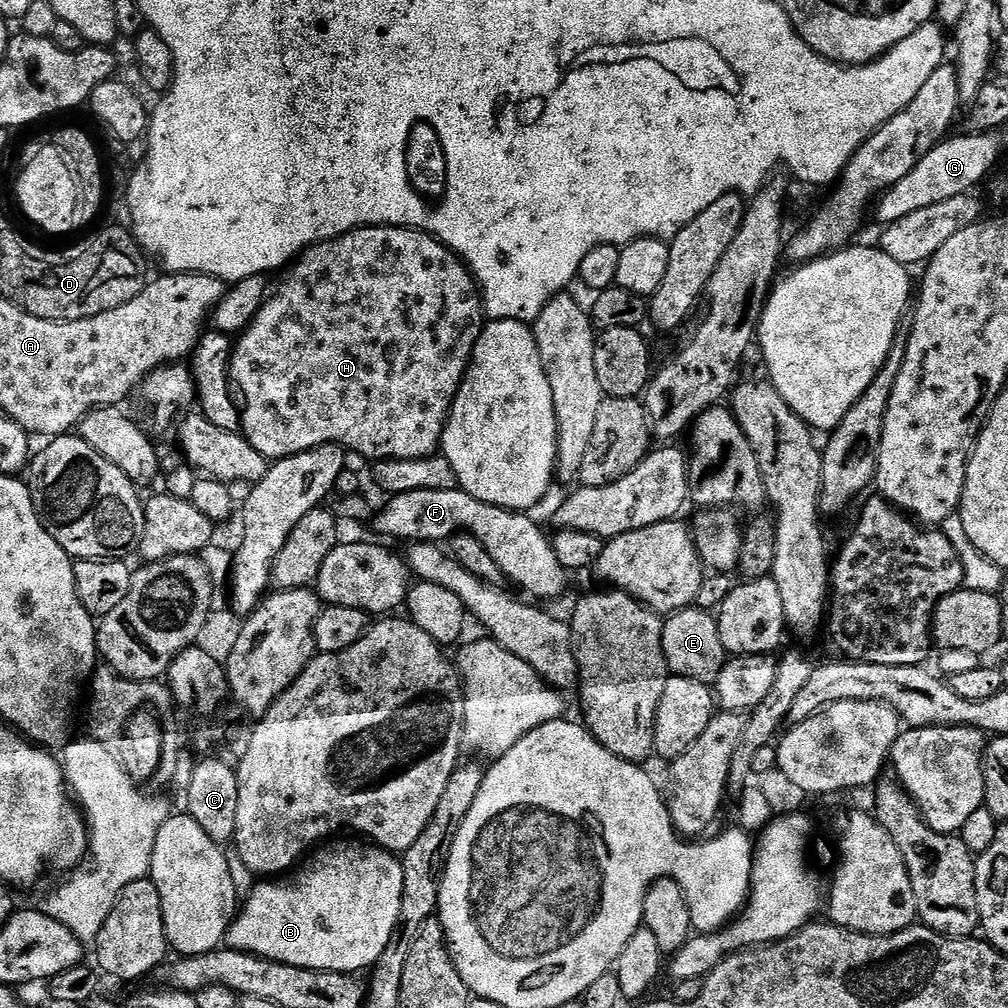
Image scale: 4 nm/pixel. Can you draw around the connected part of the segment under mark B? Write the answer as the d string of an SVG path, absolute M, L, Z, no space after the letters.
M356 838L348 839L352 840L337 839L335 842L328 842L323 846L317 847L311 859L309 859L299 870L293 871L287 878L268 878L263 882L257 883L260 885L249 894L248 901L246 901L245 904L243 901L238 915L233 919L232 924L228 928L228 935L226 937L227 947L237 948L239 952L249 952L250 954L261 956L267 960L282 962L283 964L289 964L290 966L298 966L299 968L305 968L306 970L326 970L327 972L351 972L353 974L360 974L363 973L363 968L364 971L371 969L372 965L378 962L382 950L386 950L386 946L390 942L390 938L396 929L398 914L400 913L400 907L402 906L404 865L386 848L381 848L371 842L361 842Z

